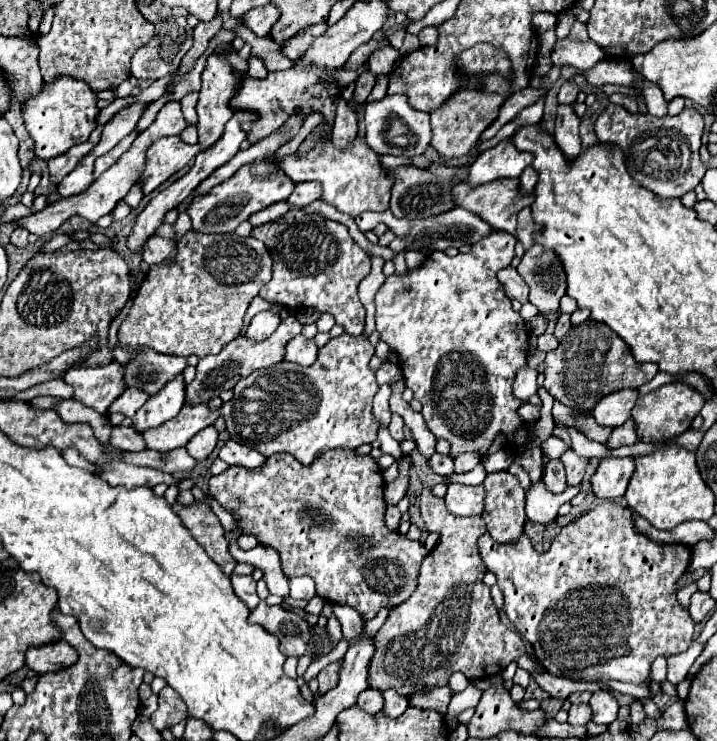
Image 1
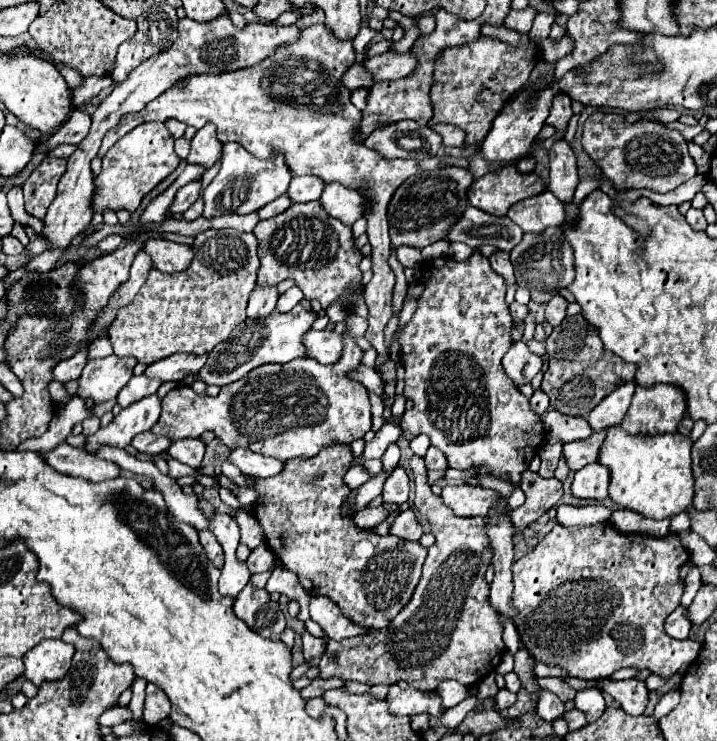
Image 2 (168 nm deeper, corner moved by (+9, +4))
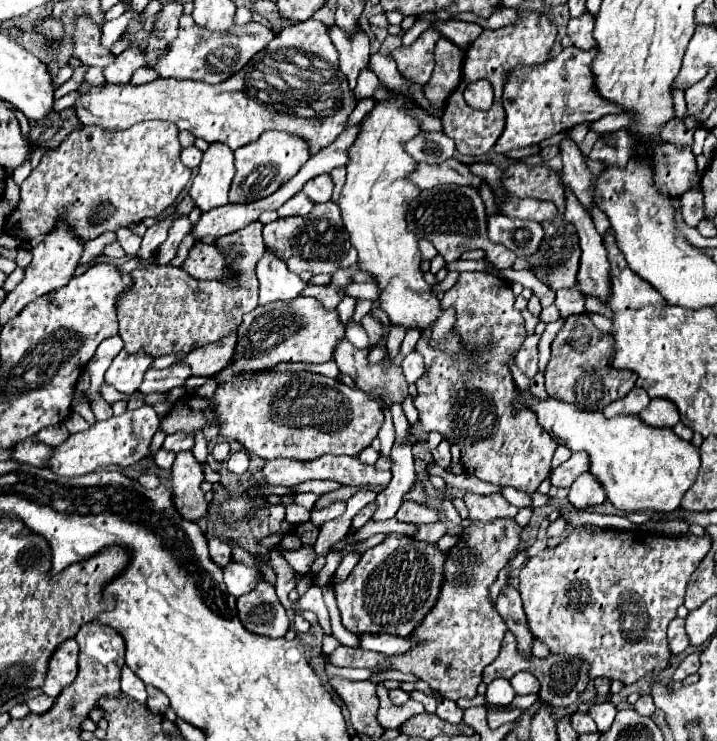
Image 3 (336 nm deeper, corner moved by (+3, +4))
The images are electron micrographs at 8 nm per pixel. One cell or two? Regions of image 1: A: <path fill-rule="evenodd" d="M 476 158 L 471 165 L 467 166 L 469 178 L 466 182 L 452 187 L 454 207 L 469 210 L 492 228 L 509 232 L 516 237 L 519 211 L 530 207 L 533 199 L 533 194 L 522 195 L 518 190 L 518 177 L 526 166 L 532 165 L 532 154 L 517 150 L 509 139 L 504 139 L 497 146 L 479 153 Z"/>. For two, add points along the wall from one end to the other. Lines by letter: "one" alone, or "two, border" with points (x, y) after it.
A: two, border (517, 179), (499, 178), (479, 185), (469, 185), (465, 182)

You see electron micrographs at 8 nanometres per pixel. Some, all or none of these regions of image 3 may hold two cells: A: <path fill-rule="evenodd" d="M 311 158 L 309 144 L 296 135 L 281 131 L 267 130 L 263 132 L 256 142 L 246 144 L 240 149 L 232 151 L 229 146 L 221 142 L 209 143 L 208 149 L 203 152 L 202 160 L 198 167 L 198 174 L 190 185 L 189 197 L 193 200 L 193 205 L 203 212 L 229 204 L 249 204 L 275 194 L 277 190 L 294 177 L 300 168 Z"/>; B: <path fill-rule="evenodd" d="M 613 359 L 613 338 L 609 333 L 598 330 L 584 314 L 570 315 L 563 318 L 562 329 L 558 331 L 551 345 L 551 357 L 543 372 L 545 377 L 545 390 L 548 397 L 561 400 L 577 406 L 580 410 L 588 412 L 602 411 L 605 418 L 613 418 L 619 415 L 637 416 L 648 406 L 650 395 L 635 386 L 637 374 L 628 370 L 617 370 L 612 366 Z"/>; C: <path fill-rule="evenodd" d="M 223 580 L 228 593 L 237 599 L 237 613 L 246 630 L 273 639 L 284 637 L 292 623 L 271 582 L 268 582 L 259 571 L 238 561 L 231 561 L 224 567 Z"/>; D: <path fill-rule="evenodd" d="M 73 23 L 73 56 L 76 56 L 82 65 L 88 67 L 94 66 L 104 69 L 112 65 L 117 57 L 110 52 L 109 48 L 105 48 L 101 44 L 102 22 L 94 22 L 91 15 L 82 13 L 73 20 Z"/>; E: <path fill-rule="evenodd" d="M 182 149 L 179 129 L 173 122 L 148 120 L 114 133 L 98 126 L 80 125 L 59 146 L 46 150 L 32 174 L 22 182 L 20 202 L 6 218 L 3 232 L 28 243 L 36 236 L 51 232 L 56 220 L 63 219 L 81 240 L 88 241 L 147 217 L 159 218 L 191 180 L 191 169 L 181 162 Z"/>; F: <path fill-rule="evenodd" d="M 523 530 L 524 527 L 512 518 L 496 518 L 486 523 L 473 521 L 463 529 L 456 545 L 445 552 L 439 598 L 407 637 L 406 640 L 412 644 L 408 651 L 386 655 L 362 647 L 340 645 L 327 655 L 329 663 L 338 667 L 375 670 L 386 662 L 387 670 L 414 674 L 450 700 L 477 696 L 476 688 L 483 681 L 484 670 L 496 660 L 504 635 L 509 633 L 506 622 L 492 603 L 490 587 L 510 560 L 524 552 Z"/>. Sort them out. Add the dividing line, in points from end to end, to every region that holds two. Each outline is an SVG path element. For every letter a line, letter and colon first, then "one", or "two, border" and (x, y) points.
A: two, border (233, 151), (234, 175), (227, 191), (227, 200), (229, 202)
B: two, border (634, 384), (622, 397), (614, 399), (601, 410)
C: two, border (259, 572), (254, 587), (236, 598)
D: one
E: one
F: one

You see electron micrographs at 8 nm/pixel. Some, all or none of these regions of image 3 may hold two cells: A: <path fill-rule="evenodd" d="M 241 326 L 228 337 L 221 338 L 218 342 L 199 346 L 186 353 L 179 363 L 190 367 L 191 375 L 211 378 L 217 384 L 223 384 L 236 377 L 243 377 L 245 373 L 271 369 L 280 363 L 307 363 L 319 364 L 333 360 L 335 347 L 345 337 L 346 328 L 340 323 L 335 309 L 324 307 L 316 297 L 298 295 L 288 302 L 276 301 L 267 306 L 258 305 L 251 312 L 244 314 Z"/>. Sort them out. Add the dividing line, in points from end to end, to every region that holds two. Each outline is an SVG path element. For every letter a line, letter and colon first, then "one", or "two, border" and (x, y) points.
A: two, border (237, 331), (231, 360), (210, 377)

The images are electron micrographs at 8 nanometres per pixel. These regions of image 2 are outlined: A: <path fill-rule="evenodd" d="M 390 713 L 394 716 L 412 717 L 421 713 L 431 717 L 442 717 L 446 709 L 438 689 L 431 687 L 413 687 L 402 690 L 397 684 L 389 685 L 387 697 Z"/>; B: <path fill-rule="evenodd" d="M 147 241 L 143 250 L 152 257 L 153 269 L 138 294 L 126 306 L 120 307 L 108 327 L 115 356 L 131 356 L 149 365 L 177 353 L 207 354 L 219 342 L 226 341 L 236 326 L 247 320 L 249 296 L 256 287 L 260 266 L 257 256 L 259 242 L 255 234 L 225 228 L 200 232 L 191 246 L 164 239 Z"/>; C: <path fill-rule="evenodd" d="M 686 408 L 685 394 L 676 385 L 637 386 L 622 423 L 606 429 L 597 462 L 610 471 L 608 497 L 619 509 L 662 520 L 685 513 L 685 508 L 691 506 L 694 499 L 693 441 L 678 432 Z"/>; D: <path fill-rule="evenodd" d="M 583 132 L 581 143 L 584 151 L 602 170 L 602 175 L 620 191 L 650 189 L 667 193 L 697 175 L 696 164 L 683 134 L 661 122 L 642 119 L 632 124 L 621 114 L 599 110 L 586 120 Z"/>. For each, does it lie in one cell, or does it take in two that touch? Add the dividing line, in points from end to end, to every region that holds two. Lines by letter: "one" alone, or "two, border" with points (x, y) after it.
A: one
B: two, border (192, 246), (193, 258), (185, 269), (174, 272), (153, 269)
C: two, border (619, 426), (631, 433), (655, 434), (677, 431)
D: one

